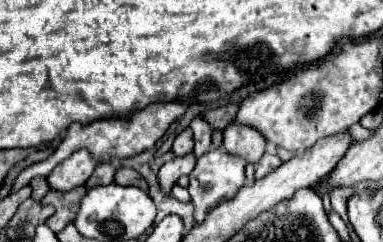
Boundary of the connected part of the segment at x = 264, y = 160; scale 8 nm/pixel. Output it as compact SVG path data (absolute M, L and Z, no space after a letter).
M264 152L264 156L260 158L258 166L256 166L256 178L262 178L280 166L280 158L276 154L268 154Z

